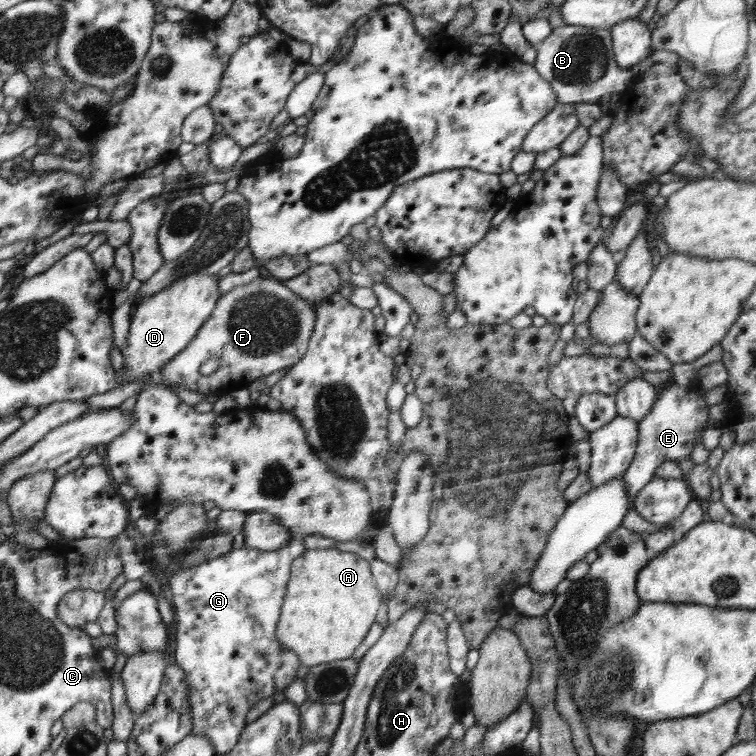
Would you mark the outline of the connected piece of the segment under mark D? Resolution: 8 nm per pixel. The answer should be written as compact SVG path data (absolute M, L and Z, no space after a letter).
M188 274L178 279L169 288L164 288L151 298L137 302L129 327L127 345L121 348L124 370L128 384L142 380L162 370L170 360L185 351L198 334L198 330L209 320L216 302L220 298L219 279L215 276Z

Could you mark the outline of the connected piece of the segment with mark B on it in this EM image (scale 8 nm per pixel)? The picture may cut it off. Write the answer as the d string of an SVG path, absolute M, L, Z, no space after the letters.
M565 24L554 28L538 44L533 67L549 82L562 104L599 103L604 95L620 94L634 82L630 71L617 65L610 29L604 26Z

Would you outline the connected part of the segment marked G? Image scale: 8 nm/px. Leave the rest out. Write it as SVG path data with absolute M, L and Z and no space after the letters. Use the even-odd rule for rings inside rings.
M160 533L153 537L153 570L160 572L162 577L165 574L168 576L173 594L173 630L176 632L177 645L172 662L186 673L188 679L186 693L192 709L190 733L208 735L217 754L224 755L240 742L242 731L248 726L250 710L262 699L286 690L297 678L296 672L301 665L300 657L286 646L282 646L277 640L276 630L290 578L290 566L298 556L305 554L304 539L293 537L286 546L276 550L262 551L252 547L232 549L193 568L170 572L174 554L166 550L164 537Z

